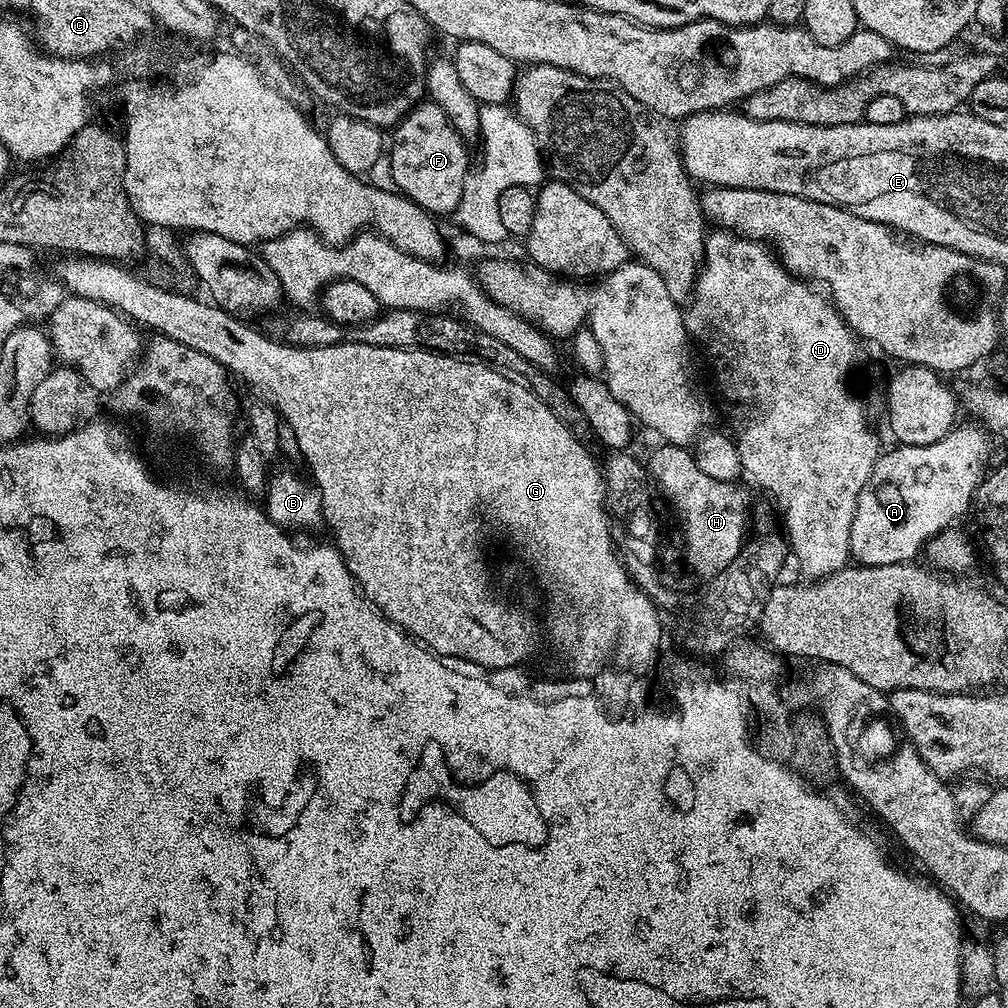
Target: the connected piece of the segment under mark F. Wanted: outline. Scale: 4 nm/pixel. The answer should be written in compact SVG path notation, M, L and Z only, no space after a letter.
M421 102L413 108L399 124L395 125L397 144L390 151L390 163L392 165L392 183L398 189L400 195L413 200L421 210L433 217L451 217L455 213L458 202L464 193L464 182L470 175L468 169L468 152L465 141L461 139L458 130L447 120L436 104Z

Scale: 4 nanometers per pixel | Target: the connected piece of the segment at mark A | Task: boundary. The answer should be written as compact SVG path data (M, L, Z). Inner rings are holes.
M957 423L956 427L946 434L946 438L938 438L938 442L930 446L900 444L889 452L887 449L878 457L874 470L859 495L851 527L851 559L857 565L890 566L915 561L916 555L925 551L929 540L933 540L940 532L949 531L959 516L964 516L967 512L969 515L976 488L989 467L988 455L992 452L994 440L979 423L967 423Z

